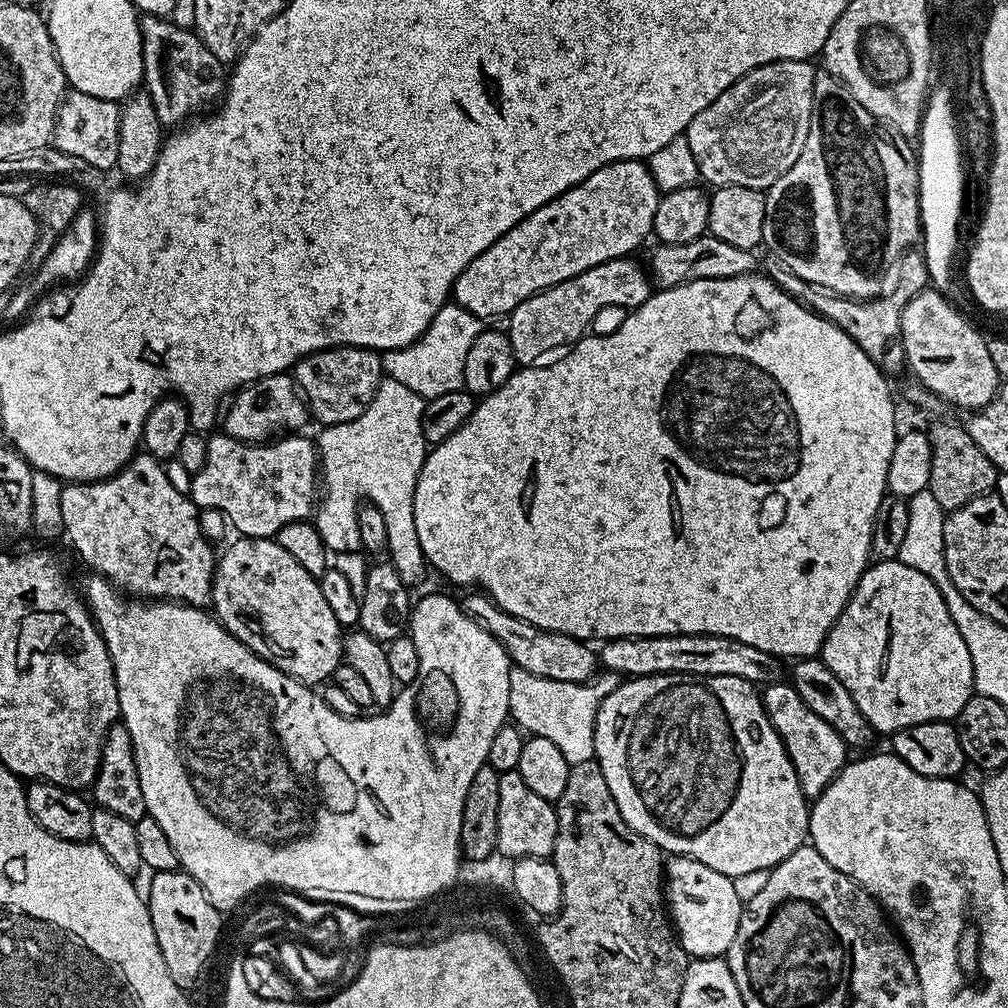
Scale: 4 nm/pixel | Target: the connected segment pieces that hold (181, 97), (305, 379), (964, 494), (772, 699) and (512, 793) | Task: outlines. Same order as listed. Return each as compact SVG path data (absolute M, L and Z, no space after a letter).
M140 16L142 34L142 60L144 62L143 87L154 102L161 125L180 126L199 108L215 105L223 97L226 87L226 68L203 42L197 38L191 27L171 24L163 16Z
M327 348L301 356L294 365L294 379L313 421L327 426L350 422L374 402L380 381L385 379L381 353L370 348Z
M940 420L937 424L927 425L926 431L930 438L930 482L928 491L934 494L934 499L938 501L938 506L942 506L945 513L953 512L958 506L966 506L979 496L987 496L995 489L998 470L982 450L978 450L978 442L970 438L967 427L963 423L951 424L948 420Z
M791 683L769 684L763 689L762 695L766 714L778 730L786 746L786 754L790 754L790 762L794 762L794 770L805 797L820 796L828 783L843 770L850 756L848 745L840 737L838 730L830 726L830 722L818 718L818 714L814 714L814 710L810 710L810 706L806 706L806 702L798 698L798 690L794 690Z
M501 772L498 782L498 838L497 849L511 858L521 856L539 856L541 858L551 857L552 847L556 841L555 807L549 801L538 798L526 782L522 782L520 773Z

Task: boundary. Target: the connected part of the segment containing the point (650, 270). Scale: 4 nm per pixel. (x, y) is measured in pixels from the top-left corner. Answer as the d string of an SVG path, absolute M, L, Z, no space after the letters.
M705 234L694 238L694 242L685 244L661 244L655 245L656 249L646 259L646 271L651 283L657 289L673 288L686 282L698 282L706 278L734 278L745 276L747 272L757 267L753 253L747 248L730 246L730 242L722 242L722 238L714 238L711 234Z

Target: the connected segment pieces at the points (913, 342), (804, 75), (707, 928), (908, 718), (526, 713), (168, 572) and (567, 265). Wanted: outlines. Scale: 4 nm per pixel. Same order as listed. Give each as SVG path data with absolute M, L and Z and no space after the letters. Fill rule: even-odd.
M936 290L918 293L902 310L902 342L907 367L917 381L939 396L945 405L979 410L987 406L1000 389L1002 378L994 370L988 340L967 315L961 314Z
M779 60L750 70L738 78L734 86L718 94L702 114L694 114L686 135L690 151L694 153L694 162L698 162L700 180L705 185L767 190L775 180L782 178L782 174L786 174L786 170L790 170L790 166L794 166L794 162L798 162L798 154L802 154L802 146L806 146L806 134L810 134L812 95L818 75L812 66L806 60Z
M673 855L666 864L666 908L670 913L670 919L674 925L674 931L679 939L680 945L683 946L685 952L692 958L720 958L727 953L729 946L734 942L734 934L738 934L738 922L742 911L742 902L738 898L738 894L734 890L734 879L726 874L718 874L718 870L710 870L710 866L706 866L706 862L698 862L689 856Z
M900 559L881 560L865 568L858 586L852 591L852 597L846 602L842 614L834 622L832 629L826 634L824 645L820 647L819 659L823 660L824 665L850 690L850 698L858 702L858 710L862 710L862 718L870 722L873 733L891 734L901 732L910 726L918 726L926 722L945 722L955 721L956 716L966 706L966 702L974 695L974 666L970 662L970 650L966 650L966 642L962 634L958 634L958 626L954 626L954 618L950 618L950 610L946 610L946 602L942 602L942 594L926 574L918 574L918 570L910 570Z
M604 670L583 684L554 682L542 678L532 680L533 676L534 674L528 673L524 676L528 684L520 684L520 688L516 688L516 715L512 720L525 733L550 738L550 742L554 742L554 746L562 750L562 755L568 764L573 765L593 759L596 755L594 726L598 710L605 698L620 685L621 676L616 672ZM540 688L548 688L548 692L544 692L544 704L536 704L536 700L540 700Z
M137 454L132 461L117 472L115 476L107 476L104 480L90 480L87 482L68 482L62 490L62 522L64 523L64 536L72 543L72 548L92 567L93 573L99 574L106 580L111 580L121 592L132 598L151 598L156 602L179 602L189 604L192 608L207 609L212 602L212 577L216 575L217 553L212 553L204 532L200 529L200 516L195 504L188 496L183 496L170 486L165 472L165 465L147 454Z
M619 160L602 166L594 170L590 178L578 182L578 186L566 190L546 206L534 210L534 214L525 216L509 232L502 234L502 238L482 250L482 254L478 254L478 258L470 261L466 270L458 274L452 287L451 299L475 316L504 318L522 302L526 302L526 298L558 282L566 282L566 278L574 278L594 266L602 266L602 262L632 256L635 248L652 236L654 214L658 210L661 195L644 160Z

